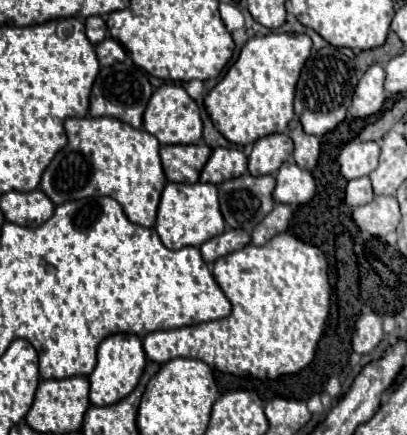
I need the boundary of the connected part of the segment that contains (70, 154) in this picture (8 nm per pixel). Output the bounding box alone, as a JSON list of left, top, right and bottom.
[40,118,166,228]

